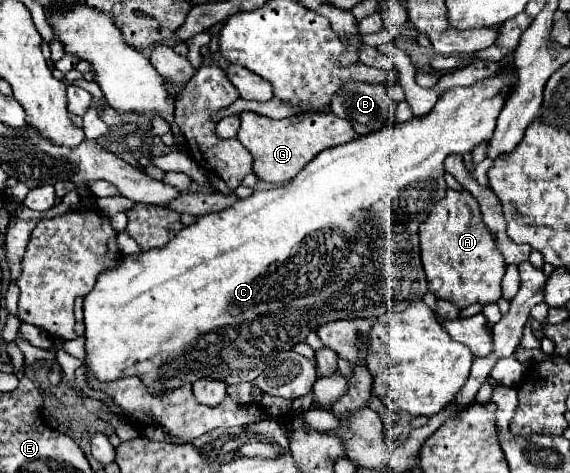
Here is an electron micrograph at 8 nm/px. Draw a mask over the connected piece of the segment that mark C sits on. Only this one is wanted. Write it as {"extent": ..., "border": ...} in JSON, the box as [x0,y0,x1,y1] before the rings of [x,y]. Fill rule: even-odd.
{"extent":[83,67,515,395],"border":[[[501,67],[501,71],[485,77],[469,87],[455,87],[439,95],[435,107],[423,115],[413,117],[405,123],[387,123],[379,131],[363,135],[359,139],[349,141],[347,145],[337,145],[321,151],[291,183],[285,187],[275,187],[267,191],[255,191],[247,199],[239,199],[233,207],[197,217],[197,223],[179,231],[179,237],[173,239],[171,245],[161,249],[151,249],[141,255],[125,255],[119,259],[115,269],[107,269],[99,275],[91,293],[83,299],[85,313],[85,377],[95,377],[101,383],[109,383],[123,377],[139,377],[151,395],[169,393],[171,389],[191,385],[197,379],[217,379],[227,385],[237,385],[243,381],[255,379],[263,369],[275,359],[275,355],[283,349],[289,351],[297,343],[305,341],[307,333],[321,327],[329,321],[351,319],[351,317],[367,317],[379,319],[387,311],[403,311],[411,303],[417,303],[427,293],[427,281],[423,275],[421,259],[419,259],[419,225],[429,217],[431,207],[445,197],[445,179],[443,179],[443,161],[451,153],[471,153],[475,145],[489,141],[495,131],[495,119],[499,117],[511,89],[515,87],[515,69]]]}

